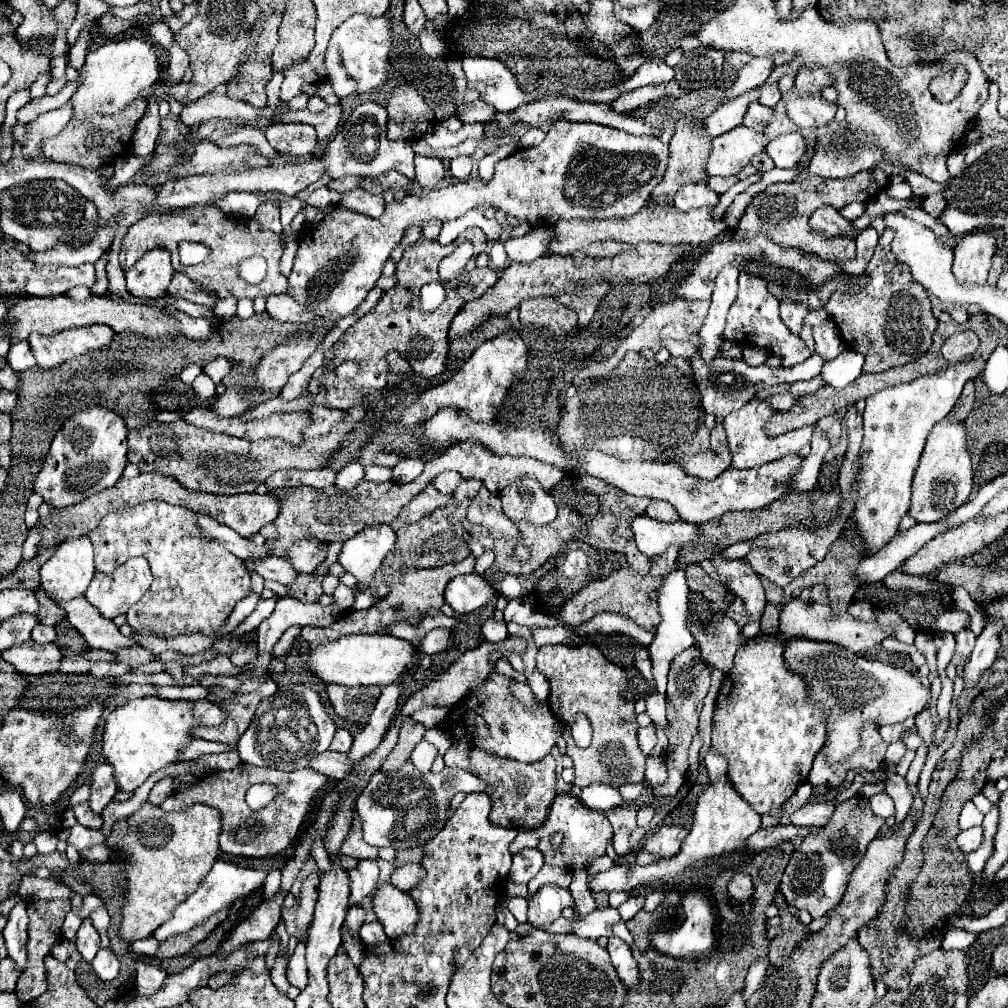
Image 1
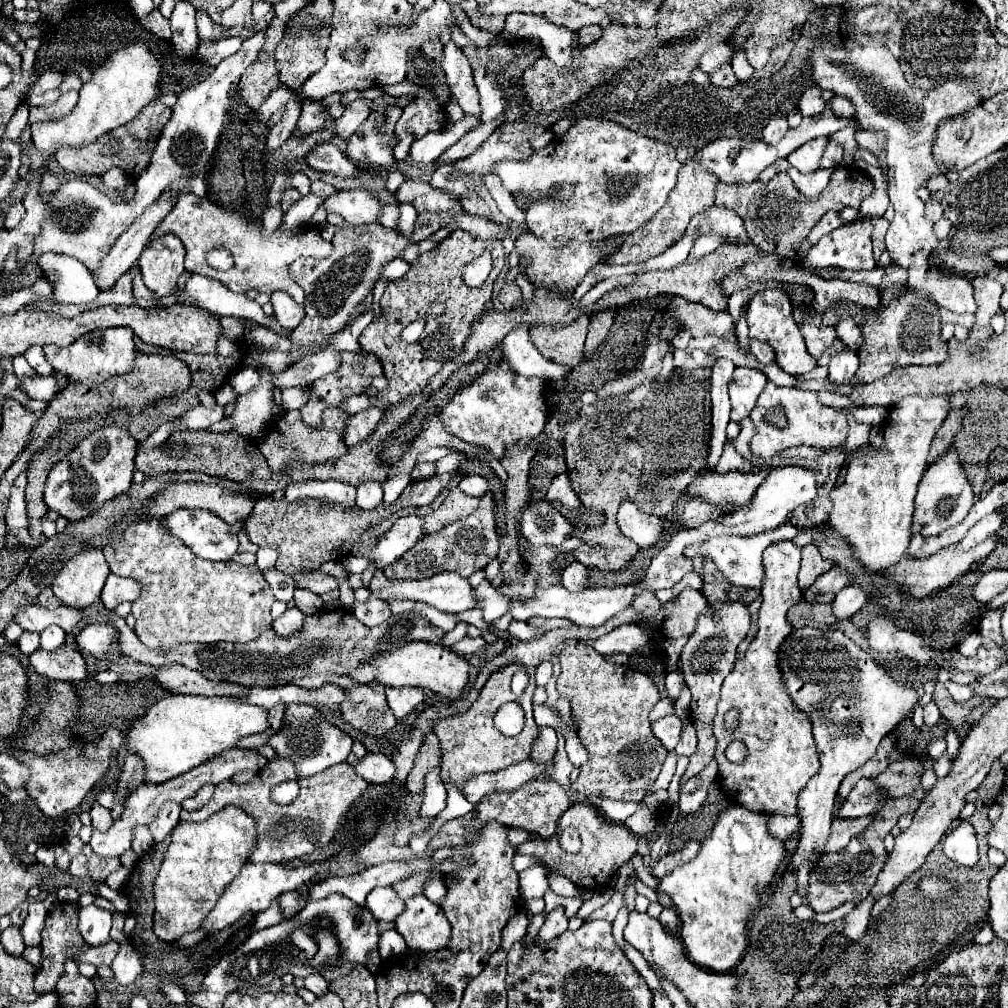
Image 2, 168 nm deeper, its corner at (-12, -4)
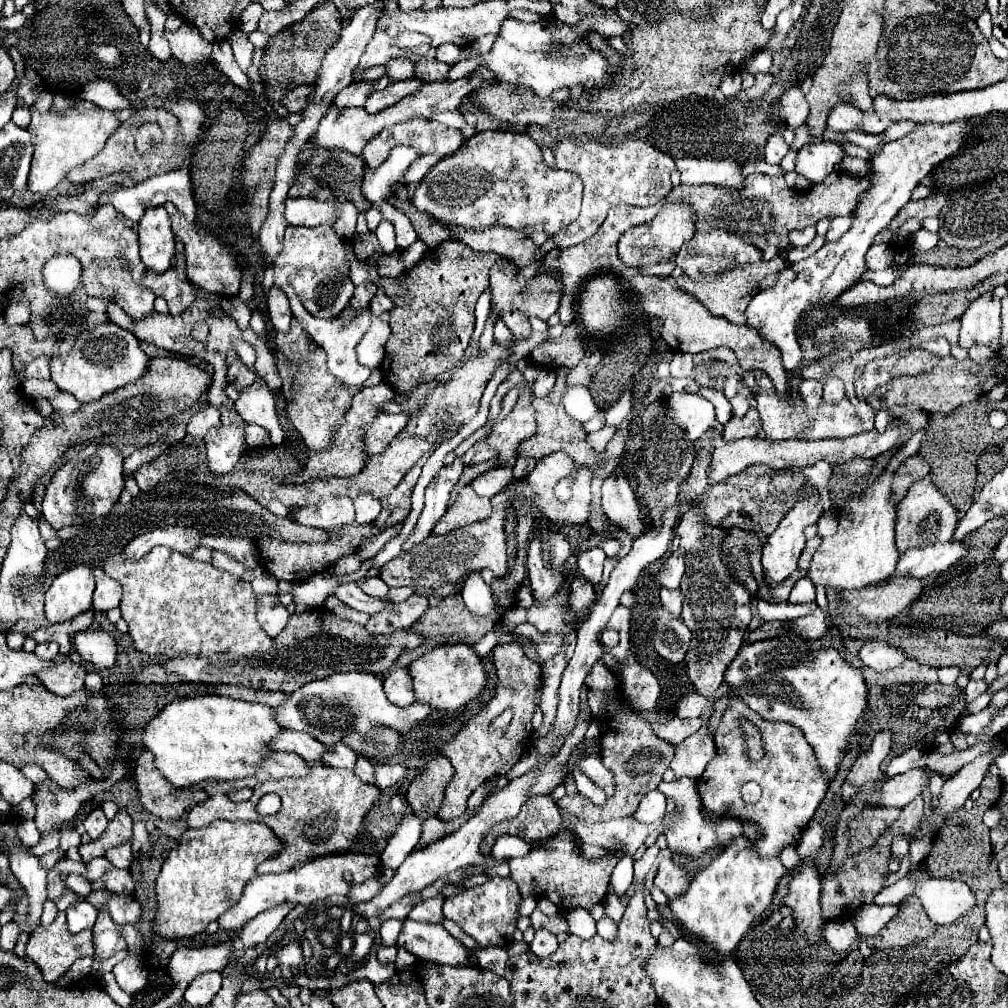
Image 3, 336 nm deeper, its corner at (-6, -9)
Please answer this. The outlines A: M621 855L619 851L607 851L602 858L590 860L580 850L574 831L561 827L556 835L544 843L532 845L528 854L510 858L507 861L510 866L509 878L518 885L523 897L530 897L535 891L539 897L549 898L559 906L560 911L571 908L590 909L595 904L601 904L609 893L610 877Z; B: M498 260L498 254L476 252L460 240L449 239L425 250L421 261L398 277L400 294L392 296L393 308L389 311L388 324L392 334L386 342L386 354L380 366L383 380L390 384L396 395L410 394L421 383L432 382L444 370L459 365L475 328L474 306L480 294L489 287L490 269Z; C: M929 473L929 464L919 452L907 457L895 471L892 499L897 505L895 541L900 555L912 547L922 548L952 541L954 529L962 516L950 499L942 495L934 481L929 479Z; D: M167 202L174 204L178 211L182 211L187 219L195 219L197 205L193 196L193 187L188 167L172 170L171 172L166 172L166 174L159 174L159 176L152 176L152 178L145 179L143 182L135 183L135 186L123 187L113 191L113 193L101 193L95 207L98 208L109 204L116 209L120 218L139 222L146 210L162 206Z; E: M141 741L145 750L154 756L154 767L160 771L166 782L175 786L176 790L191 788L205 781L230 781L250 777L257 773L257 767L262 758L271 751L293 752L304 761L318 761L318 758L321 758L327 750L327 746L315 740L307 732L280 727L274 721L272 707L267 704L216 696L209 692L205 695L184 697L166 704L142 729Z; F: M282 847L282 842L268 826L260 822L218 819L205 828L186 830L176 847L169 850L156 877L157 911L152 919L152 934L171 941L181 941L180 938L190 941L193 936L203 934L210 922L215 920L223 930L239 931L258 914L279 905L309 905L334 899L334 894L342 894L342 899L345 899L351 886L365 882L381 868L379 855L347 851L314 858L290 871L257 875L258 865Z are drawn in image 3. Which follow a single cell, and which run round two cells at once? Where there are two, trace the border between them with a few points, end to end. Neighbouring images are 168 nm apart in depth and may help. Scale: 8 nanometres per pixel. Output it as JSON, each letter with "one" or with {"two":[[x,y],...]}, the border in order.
{"A":"one","B":"one","C":{"two":[[927,476],[918,479],[907,490],[897,505]]},"D":"one","E":{"two":[[281,727],[276,737],[267,745],[271,750]]},"F":{"two":[[257,875],[243,888],[235,904],[226,909],[217,920]]}}

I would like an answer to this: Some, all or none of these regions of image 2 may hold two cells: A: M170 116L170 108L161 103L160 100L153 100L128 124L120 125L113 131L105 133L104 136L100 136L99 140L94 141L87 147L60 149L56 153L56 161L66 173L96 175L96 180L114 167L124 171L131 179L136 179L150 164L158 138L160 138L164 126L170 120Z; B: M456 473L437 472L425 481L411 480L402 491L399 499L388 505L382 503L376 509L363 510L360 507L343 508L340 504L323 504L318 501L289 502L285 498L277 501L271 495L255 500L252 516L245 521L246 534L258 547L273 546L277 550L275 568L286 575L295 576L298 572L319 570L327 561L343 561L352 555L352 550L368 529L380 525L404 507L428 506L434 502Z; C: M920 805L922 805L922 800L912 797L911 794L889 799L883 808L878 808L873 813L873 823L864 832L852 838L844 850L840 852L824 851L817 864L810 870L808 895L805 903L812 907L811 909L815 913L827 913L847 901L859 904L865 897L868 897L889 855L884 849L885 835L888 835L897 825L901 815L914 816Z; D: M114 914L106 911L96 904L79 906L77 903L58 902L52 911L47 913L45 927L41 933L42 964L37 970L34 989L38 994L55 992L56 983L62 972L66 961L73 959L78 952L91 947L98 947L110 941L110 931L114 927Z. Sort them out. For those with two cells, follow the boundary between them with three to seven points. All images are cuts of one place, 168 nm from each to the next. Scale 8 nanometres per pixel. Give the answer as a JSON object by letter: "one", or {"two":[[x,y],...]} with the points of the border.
{"A":"one","B":"one","C":"one","D":{"two":[[79,906],[76,909],[76,927],[79,935],[89,945]]}}

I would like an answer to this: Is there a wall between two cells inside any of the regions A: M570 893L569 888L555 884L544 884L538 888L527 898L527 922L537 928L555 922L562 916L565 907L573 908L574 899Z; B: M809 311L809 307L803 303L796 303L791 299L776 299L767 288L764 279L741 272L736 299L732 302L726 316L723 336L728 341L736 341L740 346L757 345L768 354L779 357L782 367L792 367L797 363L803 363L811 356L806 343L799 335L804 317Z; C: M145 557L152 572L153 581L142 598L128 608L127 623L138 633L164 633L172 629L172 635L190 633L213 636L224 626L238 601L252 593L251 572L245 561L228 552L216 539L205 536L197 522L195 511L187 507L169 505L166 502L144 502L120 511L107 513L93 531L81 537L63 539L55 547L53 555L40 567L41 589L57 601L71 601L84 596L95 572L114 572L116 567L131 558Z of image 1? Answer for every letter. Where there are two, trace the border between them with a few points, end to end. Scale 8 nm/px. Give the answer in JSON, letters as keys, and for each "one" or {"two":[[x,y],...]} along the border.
{"A":"one","B":{"two":[[779,300],[778,311],[781,320],[798,335]]},"C":{"two":[[87,535],[92,545],[94,568],[96,570]]}}

